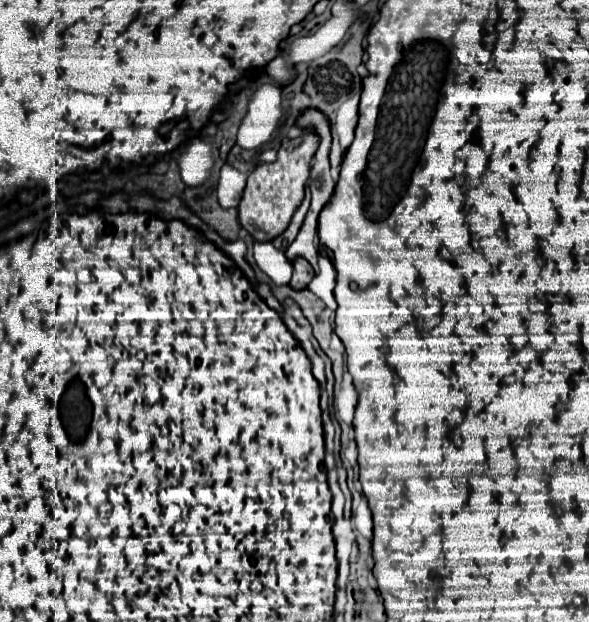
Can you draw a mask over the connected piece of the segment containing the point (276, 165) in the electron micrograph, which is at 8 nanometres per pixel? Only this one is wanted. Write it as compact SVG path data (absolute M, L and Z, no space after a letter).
M303 132L301 138L289 140L279 148L279 158L273 164L259 164L247 178L247 186L239 204L239 222L255 238L255 242L269 242L285 232L299 202L305 196L309 178L309 162L315 154L315 134Z

